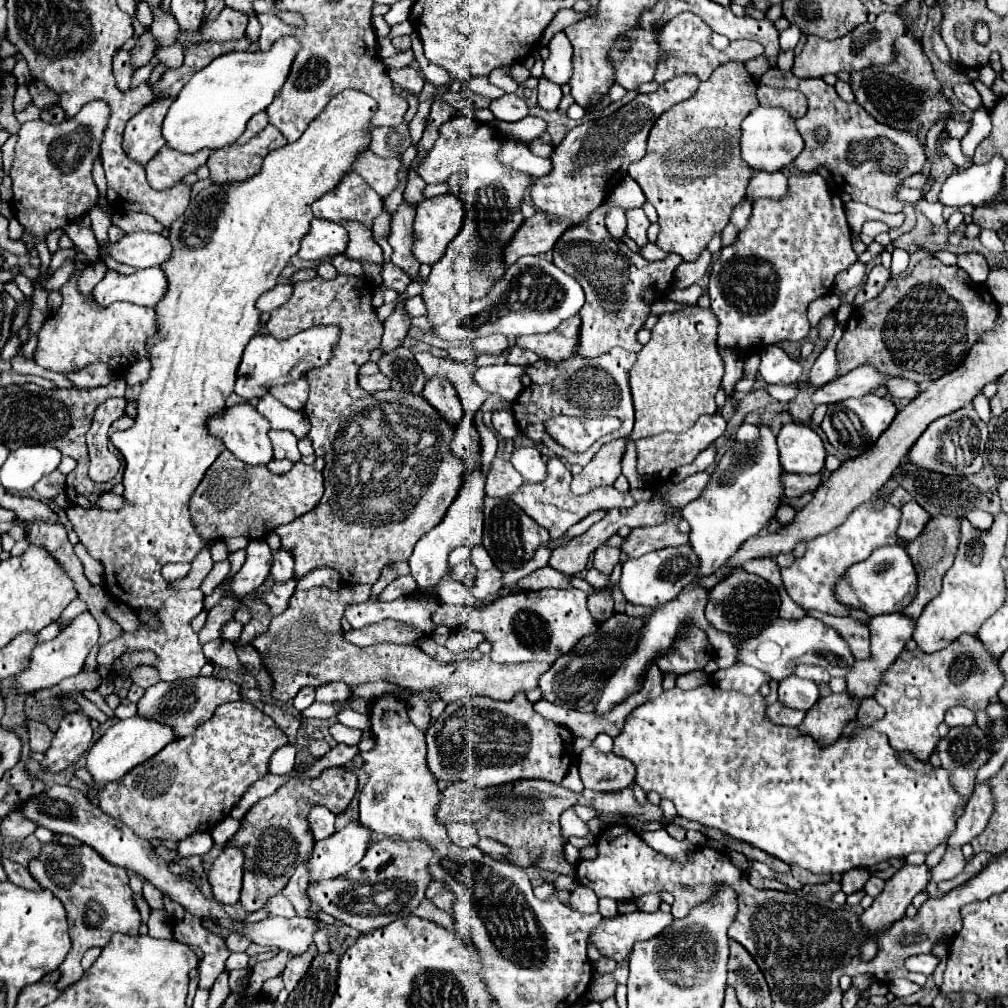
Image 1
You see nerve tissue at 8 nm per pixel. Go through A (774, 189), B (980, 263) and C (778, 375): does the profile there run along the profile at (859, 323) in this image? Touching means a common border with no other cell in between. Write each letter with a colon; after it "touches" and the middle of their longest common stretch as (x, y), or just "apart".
A: apart
B: touches (969, 275)
C: apart

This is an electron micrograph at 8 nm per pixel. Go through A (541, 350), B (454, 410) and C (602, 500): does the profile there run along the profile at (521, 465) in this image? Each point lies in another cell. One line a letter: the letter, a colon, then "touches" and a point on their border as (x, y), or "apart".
A: apart
B: apart
C: touches (543, 477)

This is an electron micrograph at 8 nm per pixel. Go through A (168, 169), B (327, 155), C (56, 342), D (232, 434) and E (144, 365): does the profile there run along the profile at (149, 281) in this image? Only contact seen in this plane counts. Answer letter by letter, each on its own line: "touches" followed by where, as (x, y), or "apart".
A: apart
B: touches (166, 285)
C: touches (121, 301)
D: apart
E: apart

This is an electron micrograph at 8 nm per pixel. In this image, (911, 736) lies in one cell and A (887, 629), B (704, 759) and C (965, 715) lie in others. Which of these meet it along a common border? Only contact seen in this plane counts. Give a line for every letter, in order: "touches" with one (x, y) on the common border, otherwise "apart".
A: touches (885, 671)
B: touches (896, 749)
C: touches (957, 705)

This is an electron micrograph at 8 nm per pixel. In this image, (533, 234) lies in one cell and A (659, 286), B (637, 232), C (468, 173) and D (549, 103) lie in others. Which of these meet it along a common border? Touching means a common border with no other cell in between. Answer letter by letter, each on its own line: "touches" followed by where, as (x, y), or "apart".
A: touches (559, 237)
B: apart
C: touches (506, 244)
D: apart

